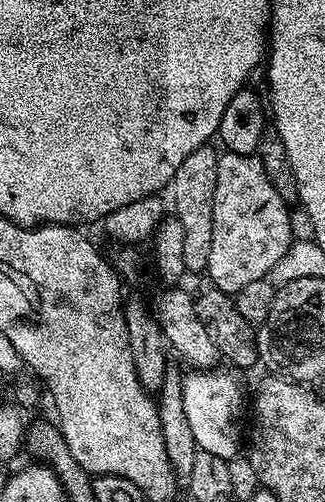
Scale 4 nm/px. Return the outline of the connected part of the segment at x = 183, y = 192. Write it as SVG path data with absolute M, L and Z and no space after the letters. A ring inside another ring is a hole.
M209 143L201 144L184 162L180 162L176 174L170 179L168 193L174 199L173 215L178 217L184 229L184 266L187 273L205 273L208 266L208 254L212 250L212 206L216 198L216 166L220 155L217 147Z

